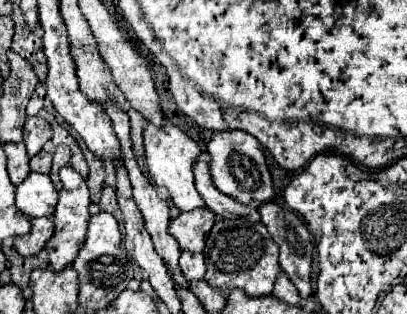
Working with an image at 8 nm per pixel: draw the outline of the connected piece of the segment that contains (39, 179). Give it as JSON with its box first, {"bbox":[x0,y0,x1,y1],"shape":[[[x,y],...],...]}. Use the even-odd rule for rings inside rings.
{"bbox":[17,172,59,218],"shape":[[[31,172],[21,186],[17,186],[17,208],[29,218],[51,216],[55,212],[59,194],[53,188],[49,174]]]}

